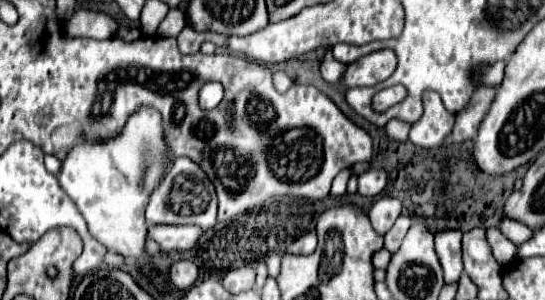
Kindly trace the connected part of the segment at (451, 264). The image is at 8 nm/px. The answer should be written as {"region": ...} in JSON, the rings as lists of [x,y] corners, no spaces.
{"region":[[[444,230],[436,234],[436,254],[440,258],[444,280],[446,284],[452,284],[462,274],[462,252],[460,252],[460,230]]]}

